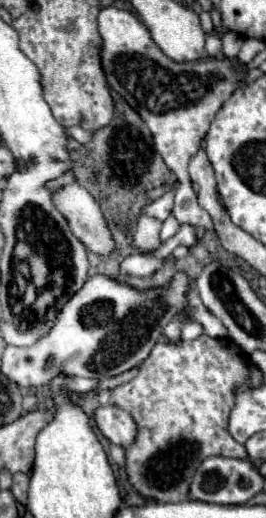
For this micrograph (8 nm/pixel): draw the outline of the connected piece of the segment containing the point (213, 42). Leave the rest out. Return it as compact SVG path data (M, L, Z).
M210 33L208 37L206 37L206 53L208 53L208 57L214 57L214 59L224 59L224 53L222 53L222 41L214 35L214 33Z

